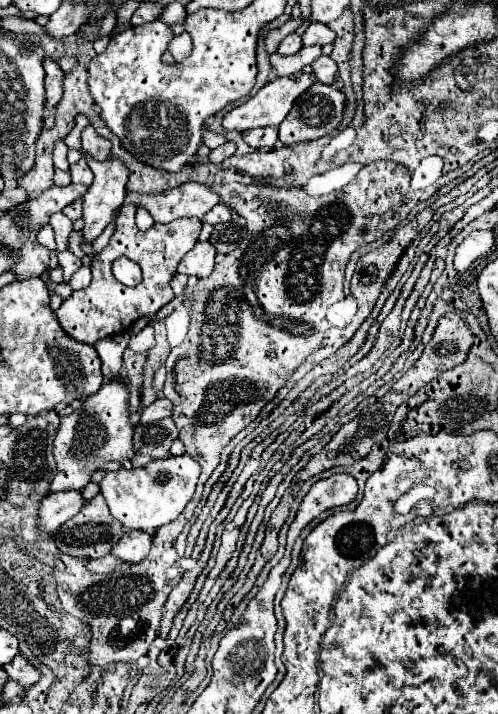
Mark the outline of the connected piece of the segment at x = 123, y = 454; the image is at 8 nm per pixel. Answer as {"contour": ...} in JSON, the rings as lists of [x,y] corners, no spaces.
{"contour":[[[108,379],[102,383],[100,391],[92,397],[84,399],[82,409],[62,417],[56,439],[54,439],[54,455],[58,473],[50,485],[50,491],[66,491],[66,489],[84,489],[92,473],[104,469],[108,461],[122,463],[124,459],[132,459],[136,449],[132,445],[134,423],[130,421],[130,385],[126,379]]]}

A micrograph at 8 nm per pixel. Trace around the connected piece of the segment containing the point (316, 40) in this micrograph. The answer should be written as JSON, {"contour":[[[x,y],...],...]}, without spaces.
{"contour":[[[310,23],[306,33],[302,35],[302,43],[304,45],[328,45],[328,43],[334,43],[336,39],[336,33],[324,25],[324,23]]]}

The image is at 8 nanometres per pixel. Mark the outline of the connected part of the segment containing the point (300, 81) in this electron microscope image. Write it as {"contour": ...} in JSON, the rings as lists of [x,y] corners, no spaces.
{"contour":[[[296,73],[296,75],[290,75],[290,77],[278,77],[278,79],[270,81],[270,83],[266,83],[246,103],[242,103],[240,107],[234,107],[232,111],[228,111],[226,117],[224,117],[224,121],[222,121],[222,125],[224,125],[224,129],[236,129],[240,133],[244,133],[248,129],[254,129],[254,127],[268,127],[268,125],[278,127],[284,121],[284,117],[290,113],[294,101],[306,89],[310,89],[314,83],[316,83],[316,79],[312,75],[308,75],[308,73]]]}

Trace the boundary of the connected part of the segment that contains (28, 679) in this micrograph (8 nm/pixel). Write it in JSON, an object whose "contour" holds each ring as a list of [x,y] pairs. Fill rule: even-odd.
{"contour":[[[16,655],[8,665],[4,665],[4,671],[10,679],[18,681],[20,685],[34,685],[42,677],[40,669],[36,669],[34,663],[24,655]]]}

